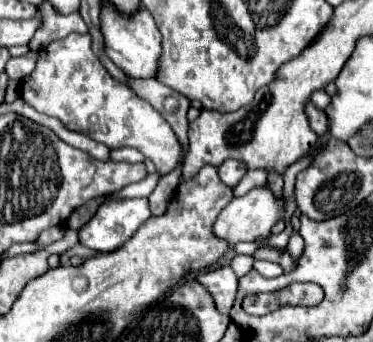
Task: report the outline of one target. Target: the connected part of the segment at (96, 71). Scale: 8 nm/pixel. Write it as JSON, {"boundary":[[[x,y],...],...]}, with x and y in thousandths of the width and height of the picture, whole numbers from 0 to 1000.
{"boundary":[[[185,99],[110,146],[99,199],[62,234],[56,281],[94,322],[158,345],[180,374],[239,392],[292,433],[362,433],[399,462],[426,515],[491,485],[496,439],[448,351],[351,257],[314,240],[244,146],[239,99]]]}

